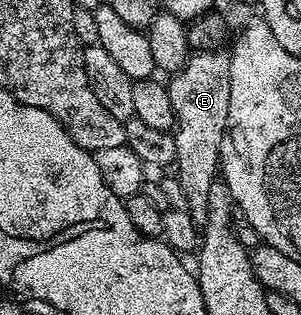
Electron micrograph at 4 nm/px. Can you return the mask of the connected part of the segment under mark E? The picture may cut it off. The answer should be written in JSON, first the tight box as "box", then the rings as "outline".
{"box":[166,48,231,222],"outline":[[[222,48],[217,50],[195,51],[188,56],[187,62],[178,73],[166,82],[169,99],[173,102],[175,111],[175,142],[177,155],[174,168],[179,169],[177,180],[179,186],[185,191],[189,212],[196,222],[207,220],[207,204],[209,203],[209,187],[221,173],[221,158],[227,140],[229,128],[229,87],[231,86],[231,54]]]}

